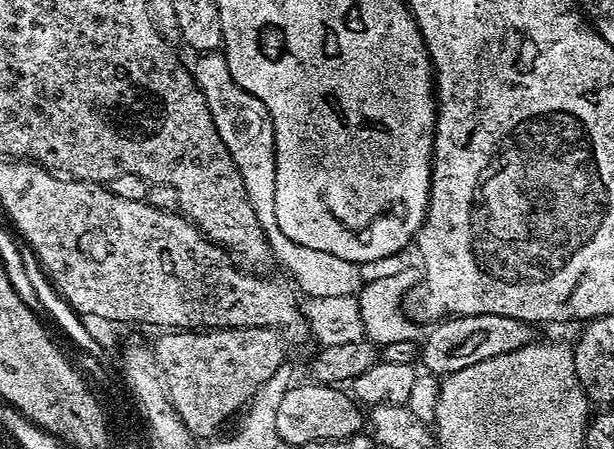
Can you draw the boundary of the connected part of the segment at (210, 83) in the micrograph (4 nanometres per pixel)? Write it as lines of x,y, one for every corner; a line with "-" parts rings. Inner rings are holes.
214,51
212,53
202,53
196,58
197,62
191,65
191,72
193,80
197,82
198,87
203,91
203,95
207,99
207,107
211,111
211,119
215,123
215,131
219,131
219,139
223,139
224,146
227,147
228,153
235,161
235,165
239,167
239,173
243,178
244,190
247,191
247,199
250,200
251,209
255,213
255,217
259,221
259,225
263,228
264,237
268,240
268,246
271,247
273,260
280,267
280,265
287,271
289,271
292,279
295,281
294,286
300,290
300,292
306,297
354,297
356,298
365,284
365,277
362,277
360,264
358,262
349,261
343,259
338,253
331,253
327,251
317,251
315,248
311,248
309,245
295,243
293,237
289,237
285,233
285,229
279,227
278,213
277,213
277,155
276,155
276,134
275,126
269,109
263,107
263,103
259,99
255,99
253,93
243,91
243,87
239,87
239,83
235,83
235,79
231,75
231,67
227,67
227,59
224,52

